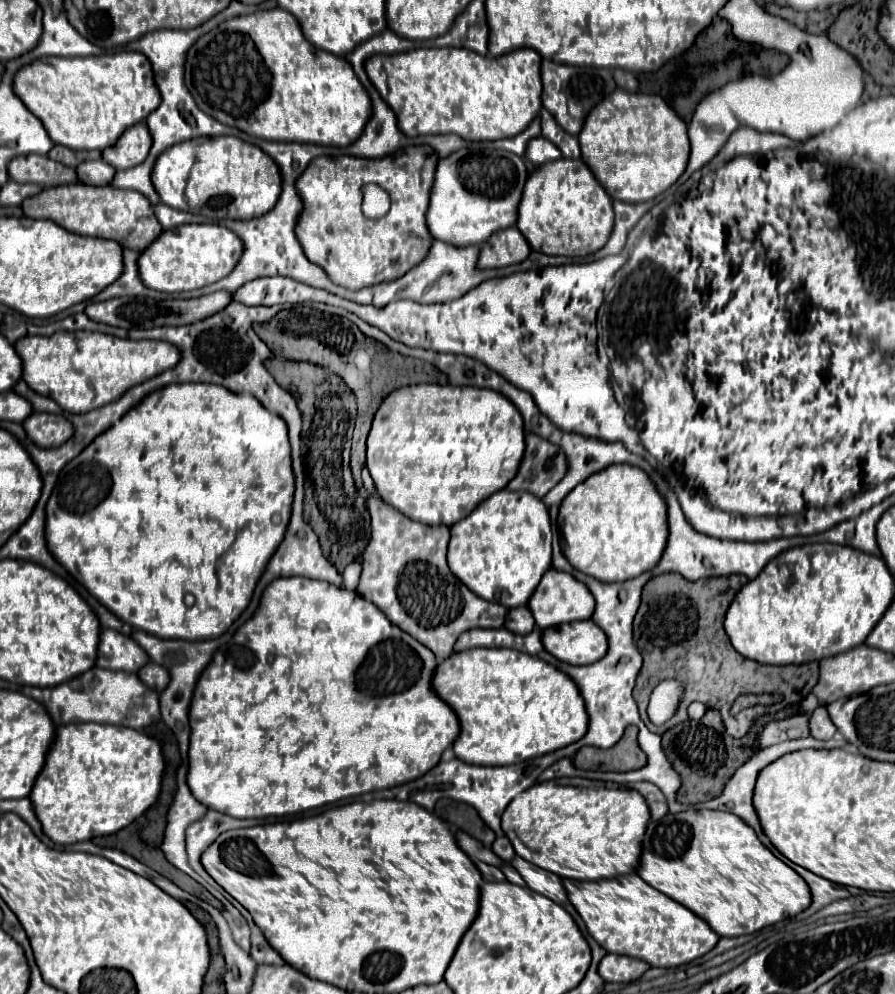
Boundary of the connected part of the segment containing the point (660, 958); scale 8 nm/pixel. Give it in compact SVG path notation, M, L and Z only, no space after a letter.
M637 873L615 877L615 879L603 879L603 881L583 881L583 883L581 881L573 881L573 879L565 879L563 885L567 889L569 901L573 903L573 907L577 909L577 913L585 921L589 935L607 953L617 953L617 955L643 959L651 967L669 969L669 967L685 965L689 961L709 953L719 943L719 935L701 917L697 917L693 911L689 911L681 903L669 899L661 891L653 889L651 885L647 885Z

